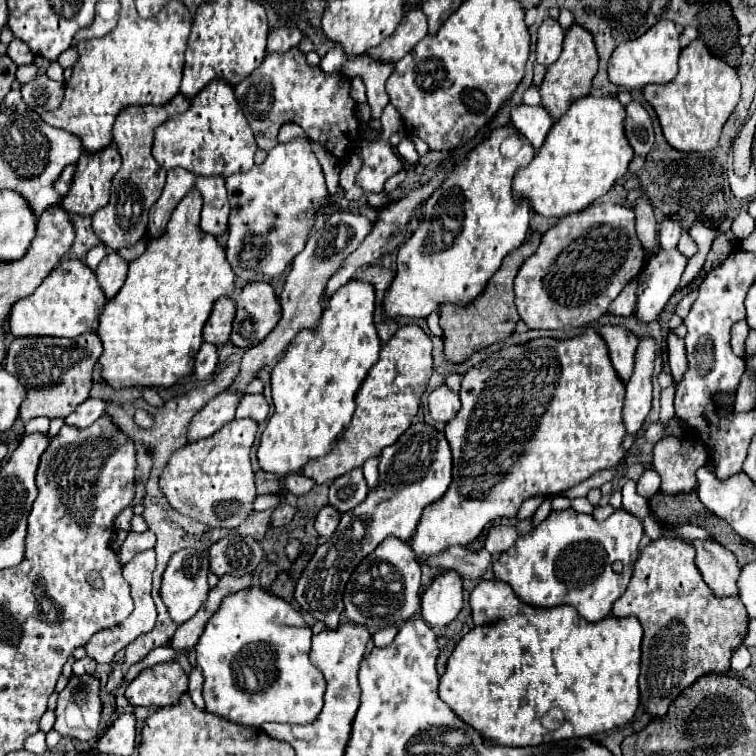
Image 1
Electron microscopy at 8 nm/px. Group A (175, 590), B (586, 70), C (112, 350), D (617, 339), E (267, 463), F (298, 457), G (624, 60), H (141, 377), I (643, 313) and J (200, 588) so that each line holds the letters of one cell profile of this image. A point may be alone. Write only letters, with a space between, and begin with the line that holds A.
A J
B
C H
D
E F
G
I

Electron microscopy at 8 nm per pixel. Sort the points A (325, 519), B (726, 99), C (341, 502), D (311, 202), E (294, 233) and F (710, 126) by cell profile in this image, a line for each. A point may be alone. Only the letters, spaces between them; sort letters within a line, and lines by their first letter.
A
B F
C
D E

